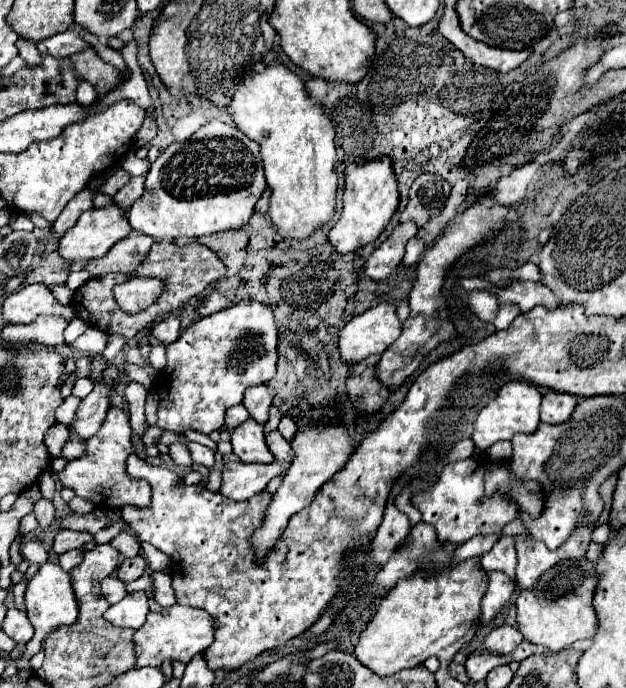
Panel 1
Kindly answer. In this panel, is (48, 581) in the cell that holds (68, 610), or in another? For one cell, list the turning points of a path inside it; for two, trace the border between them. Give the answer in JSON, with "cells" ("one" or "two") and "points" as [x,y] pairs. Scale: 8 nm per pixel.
{"cells":"one","points":[[56,601]]}

